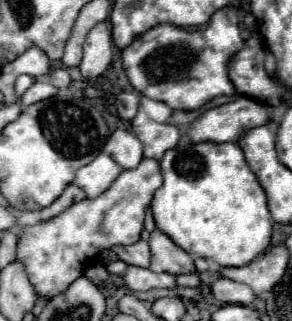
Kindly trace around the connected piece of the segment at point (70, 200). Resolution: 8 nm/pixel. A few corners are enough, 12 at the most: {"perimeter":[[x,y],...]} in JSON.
{"perimeter":[[76,184],[64,190],[56,202],[38,212],[38,220],[54,218],[70,204],[84,200]]}

